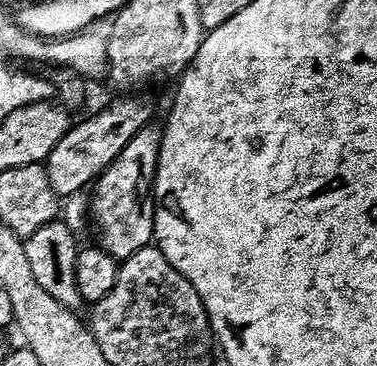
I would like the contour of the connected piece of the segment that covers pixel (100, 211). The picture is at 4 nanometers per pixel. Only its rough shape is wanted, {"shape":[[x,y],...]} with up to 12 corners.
{"shape":[[148,121],[89,191],[98,246],[129,258],[155,237]]}

